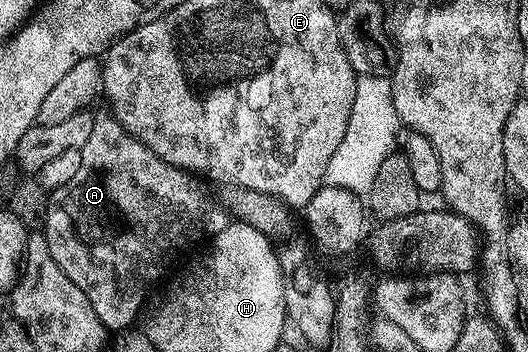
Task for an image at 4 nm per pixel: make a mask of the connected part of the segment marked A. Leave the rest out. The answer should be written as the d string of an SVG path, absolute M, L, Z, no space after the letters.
M111 113L96 115L94 130L90 132L90 138L86 140L86 145L80 148L80 152L82 153L82 166L78 168L77 175L72 180L66 181L64 187L59 187L58 190L51 192L48 214L42 223L42 233L50 245L50 257L54 257L54 261L58 261L58 265L62 265L62 273L66 273L66 277L70 277L70 281L74 281L74 285L78 285L78 289L82 289L82 293L86 293L90 305L94 305L94 313L98 313L104 326L112 333L120 330L123 332L128 329L123 329L123 327L130 326L135 319L137 322L138 316L145 306L146 296L149 294L148 286L163 273L164 266L172 259L172 254L182 250L183 247L190 246L191 243L198 242L204 234L211 237L222 233L222 229L226 229L226 225L230 221L230 216L219 202L211 203L198 188L192 187L191 181L187 179L189 176L181 168L172 167L166 161L159 159L148 146L133 137Z

